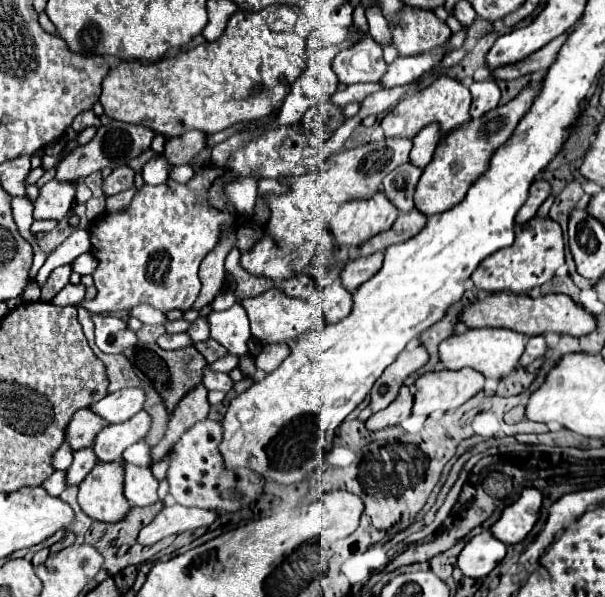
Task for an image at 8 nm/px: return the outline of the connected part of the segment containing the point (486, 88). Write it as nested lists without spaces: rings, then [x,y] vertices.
[[[489,80],[489,82],[473,82],[469,86],[473,102],[471,102],[471,116],[481,118],[485,112],[493,110],[499,104],[499,86]]]

